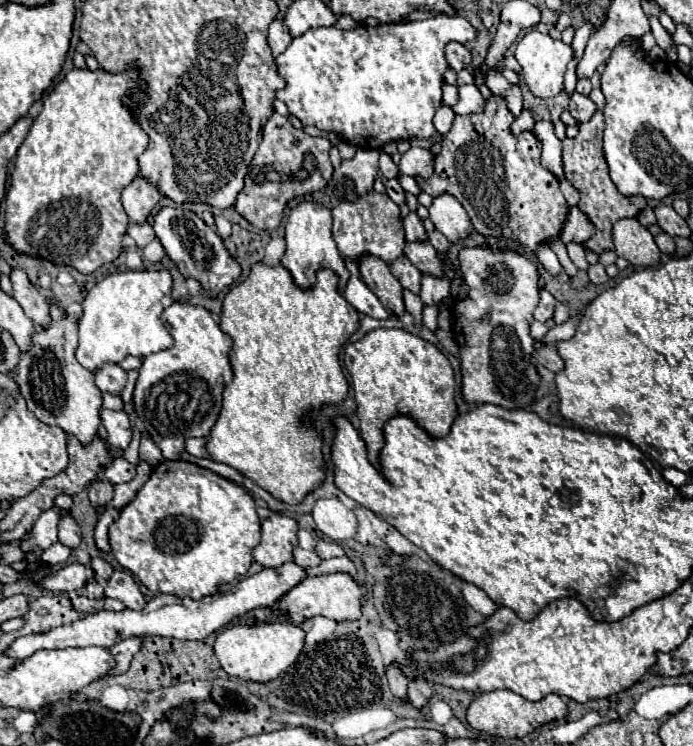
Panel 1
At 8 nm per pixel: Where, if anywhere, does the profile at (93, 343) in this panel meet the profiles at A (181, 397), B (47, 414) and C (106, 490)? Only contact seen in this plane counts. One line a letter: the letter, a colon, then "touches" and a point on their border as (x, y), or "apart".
A: touches (170, 331)
B: touches (77, 347)
C: apart

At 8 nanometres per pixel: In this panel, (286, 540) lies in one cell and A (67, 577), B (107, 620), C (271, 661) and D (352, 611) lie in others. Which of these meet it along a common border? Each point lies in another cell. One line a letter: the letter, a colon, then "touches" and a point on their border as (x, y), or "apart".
A: apart
B: touches (279, 565)
C: apart
D: apart

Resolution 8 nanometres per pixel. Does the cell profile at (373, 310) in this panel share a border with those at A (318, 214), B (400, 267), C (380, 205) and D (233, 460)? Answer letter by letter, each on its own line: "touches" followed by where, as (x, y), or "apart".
A: touches (348, 271)
B: apart
C: touches (351, 257)
D: touches (349, 303)

